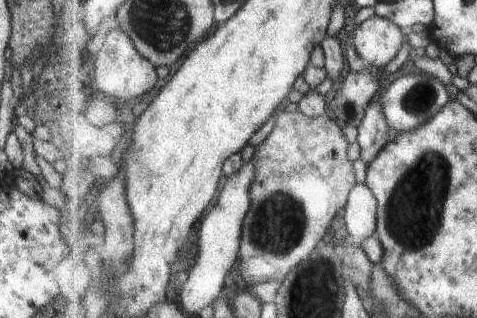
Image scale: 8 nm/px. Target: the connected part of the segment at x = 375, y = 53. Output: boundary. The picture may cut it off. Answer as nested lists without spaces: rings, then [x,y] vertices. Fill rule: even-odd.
[[[379,16],[355,25],[351,35],[361,58],[375,70],[391,64],[407,42],[407,33],[396,22]]]

